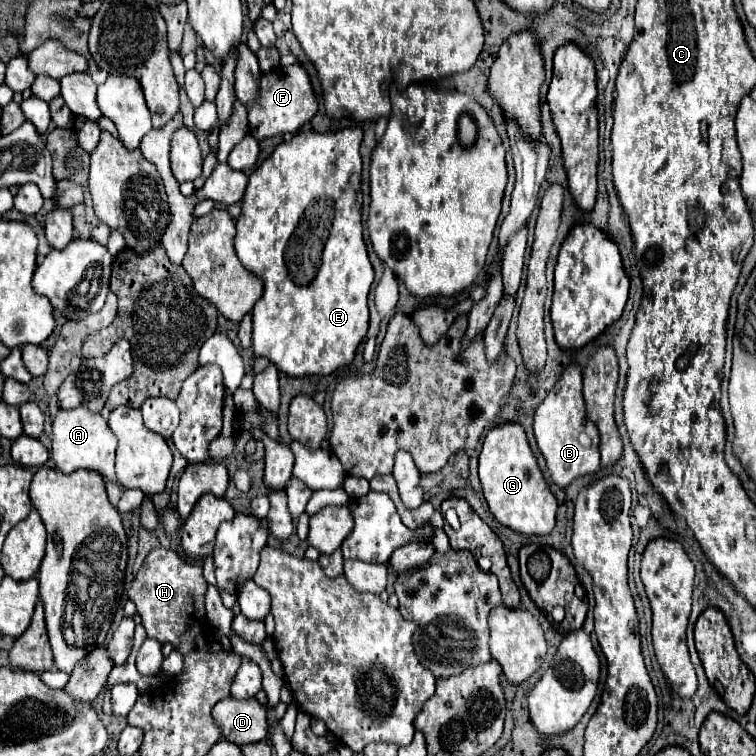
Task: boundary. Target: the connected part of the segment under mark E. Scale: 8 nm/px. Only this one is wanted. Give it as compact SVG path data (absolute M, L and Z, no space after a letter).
M349 127L337 133L315 133L315 131L301 131L293 135L291 141L281 143L269 159L265 159L249 177L247 191L241 201L241 215L237 217L237 233L235 233L235 251L239 261L247 271L257 275L263 281L263 297L255 303L253 315L253 355L267 357L281 373L289 377L307 377L307 375L331 375L343 365L353 363L355 353L363 337L367 335L369 327L369 309L367 309L367 295L375 279L373 265L367 255L367 245L363 239L363 223L361 223L361 203L357 201L357 191L351 185L353 175L361 175L361 145L363 131L359 127Z

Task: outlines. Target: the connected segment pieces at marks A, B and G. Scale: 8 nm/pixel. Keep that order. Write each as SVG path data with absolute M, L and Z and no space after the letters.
M87 407L59 409L59 413L55 415L51 457L59 471L73 473L77 469L91 469L91 471L97 471L105 479L105 483L119 483L113 471L115 449L117 449L117 439L109 431L107 421L101 415L93 415Z
M571 365L563 371L555 387L547 393L535 411L535 439L541 455L545 457L553 483L567 489L575 479L599 471L599 435L585 415L581 395L581 367Z
M505 423L487 433L479 455L479 481L485 501L501 525L527 537L545 537L553 531L557 499L537 467L521 425Z

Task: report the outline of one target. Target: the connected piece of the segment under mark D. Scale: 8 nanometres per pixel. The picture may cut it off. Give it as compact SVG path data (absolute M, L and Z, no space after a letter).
M225 697L213 707L211 715L221 729L221 737L239 747L267 739L265 707L255 699L233 701Z

